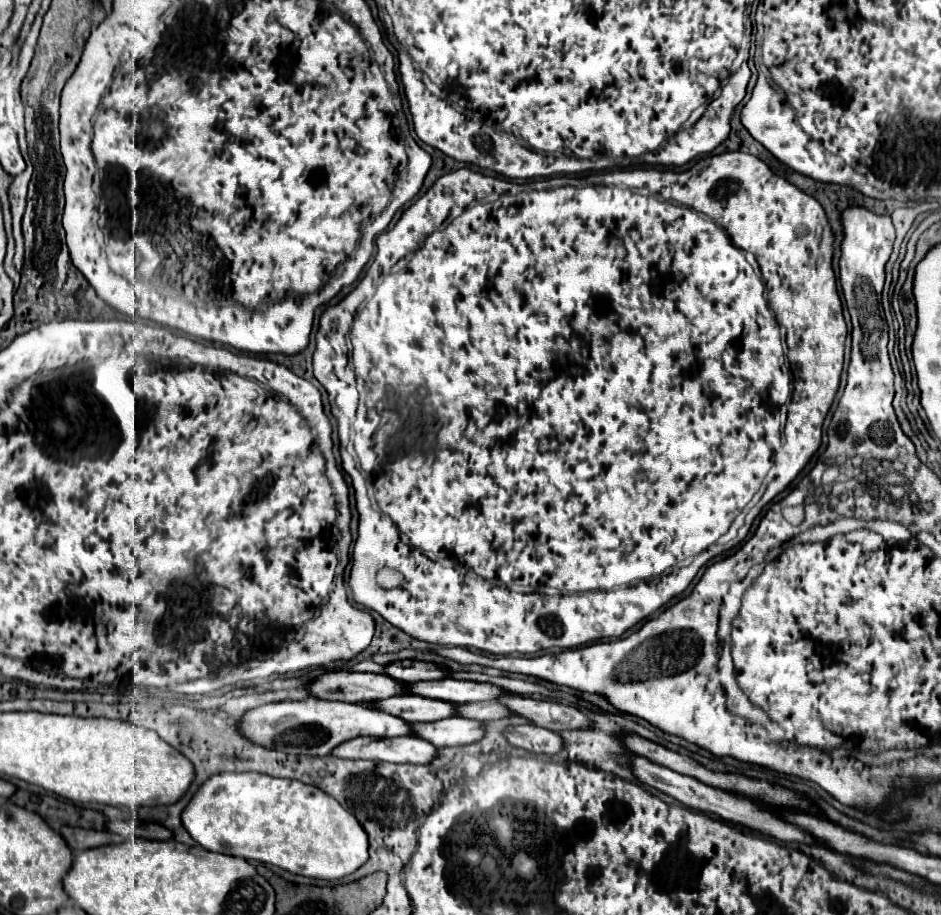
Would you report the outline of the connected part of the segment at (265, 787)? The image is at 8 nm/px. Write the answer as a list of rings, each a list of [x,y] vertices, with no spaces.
[[[226,772],[210,776],[210,780],[206,780],[194,792],[188,806],[184,808],[182,826],[188,830],[188,834],[194,838],[198,846],[210,852],[222,852],[246,860],[274,864],[292,874],[318,880],[344,878],[368,860],[366,832],[350,812],[346,812],[338,802],[334,802],[332,796],[318,790],[316,786],[308,786],[298,780],[272,778],[258,772]]]

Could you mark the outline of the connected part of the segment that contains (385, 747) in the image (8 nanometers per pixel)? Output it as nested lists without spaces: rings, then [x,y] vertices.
[[[400,736],[390,740],[376,738],[358,738],[348,740],[346,744],[338,744],[332,756],[348,758],[348,760],[384,760],[384,762],[408,762],[408,764],[428,764],[436,756],[436,748],[412,736]]]

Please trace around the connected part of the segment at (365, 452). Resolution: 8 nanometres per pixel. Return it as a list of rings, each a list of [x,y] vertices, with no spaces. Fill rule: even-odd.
[[[726,152],[706,156],[684,172],[612,169],[542,180],[552,180],[562,188],[530,190],[514,182],[472,172],[470,168],[460,168],[438,178],[424,196],[404,210],[392,230],[376,238],[378,252],[364,278],[345,298],[322,312],[312,356],[314,378],[326,388],[332,414],[338,420],[342,468],[352,478],[356,510],[360,514],[348,580],[356,602],[378,612],[412,638],[438,646],[471,648],[494,656],[514,652],[536,654],[548,648],[576,648],[602,638],[620,638],[626,630],[684,592],[700,566],[744,540],[762,506],[784,492],[820,448],[822,424],[838,392],[844,364],[846,322],[836,292],[832,232],[826,214],[818,212],[820,204],[812,196],[776,176],[760,158],[744,152]],[[634,188],[662,192],[664,200],[638,196]],[[454,206],[464,206],[464,212],[444,230],[438,230]],[[738,248],[754,254],[766,280],[768,302],[764,300],[762,280],[754,278],[752,266]],[[360,306],[362,310],[354,318]],[[778,324],[786,328],[787,350],[783,348]],[[784,412],[786,422],[782,425]],[[355,415],[354,450],[368,482],[362,480],[362,472],[354,468],[354,456],[350,456],[348,450],[350,423]],[[442,552],[448,552],[464,572],[456,570],[454,560]],[[382,568],[402,572],[402,586],[394,590],[382,588],[376,582],[376,574]]]

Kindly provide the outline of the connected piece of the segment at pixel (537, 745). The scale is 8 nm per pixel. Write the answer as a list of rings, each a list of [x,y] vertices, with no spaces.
[[[534,724],[524,726],[508,726],[504,732],[508,744],[516,748],[524,748],[534,754],[554,754],[562,748],[562,738],[546,728],[538,728]]]

